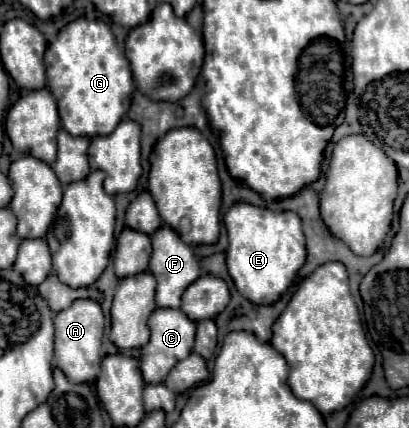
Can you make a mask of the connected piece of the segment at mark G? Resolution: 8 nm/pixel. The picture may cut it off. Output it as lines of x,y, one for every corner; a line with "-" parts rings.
77,19
69,25
65,25
57,39
49,45
45,53
45,65
47,65
47,83
51,93
57,99
59,105
59,117
61,126
71,135
83,135
83,137
95,137
95,135
109,135
115,129
115,123
125,117
125,113
131,107
135,83
131,75
131,67
127,63
127,57
115,43
115,35
111,29
100,20

